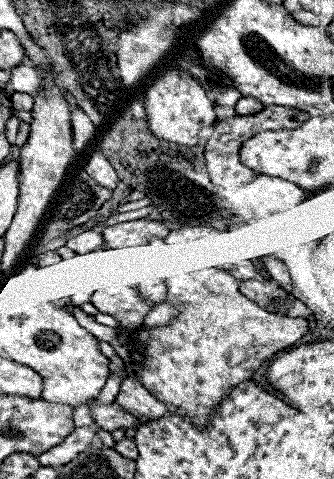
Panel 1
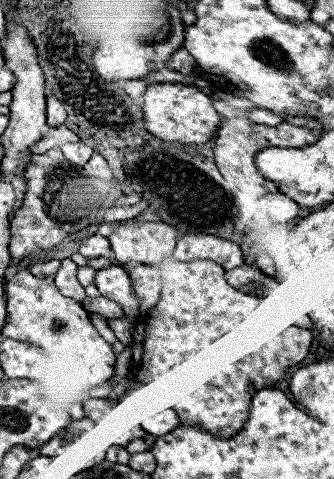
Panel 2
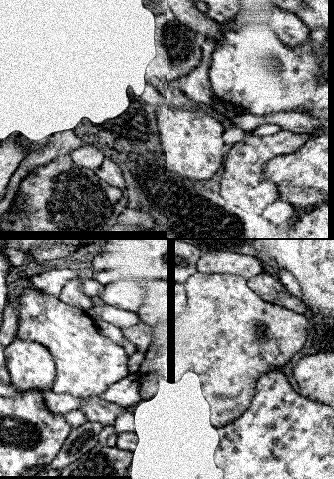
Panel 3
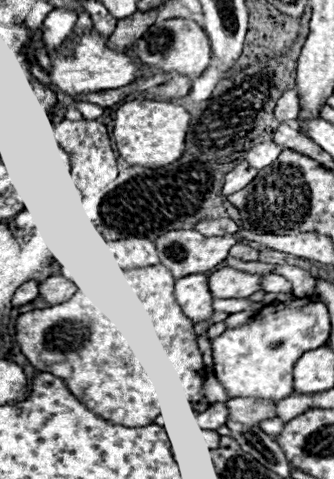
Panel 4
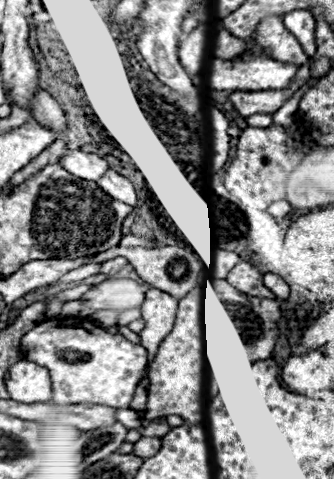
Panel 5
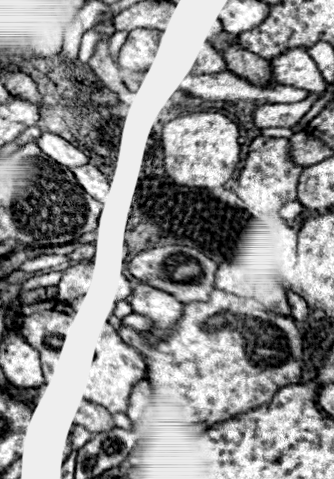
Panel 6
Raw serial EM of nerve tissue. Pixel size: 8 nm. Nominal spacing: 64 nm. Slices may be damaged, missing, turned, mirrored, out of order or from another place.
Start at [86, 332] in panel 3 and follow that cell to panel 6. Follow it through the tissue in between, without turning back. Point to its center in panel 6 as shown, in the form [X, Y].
[106, 380]

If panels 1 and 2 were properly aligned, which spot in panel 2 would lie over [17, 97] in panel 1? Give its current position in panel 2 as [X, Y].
[0, 96]

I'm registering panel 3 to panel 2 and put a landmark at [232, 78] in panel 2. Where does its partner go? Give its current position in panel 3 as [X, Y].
[240, 98]

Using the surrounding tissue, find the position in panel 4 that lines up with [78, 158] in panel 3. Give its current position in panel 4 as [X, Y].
[271, 158]

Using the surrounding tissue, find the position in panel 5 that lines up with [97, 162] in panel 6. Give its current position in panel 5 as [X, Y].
[117, 164]

